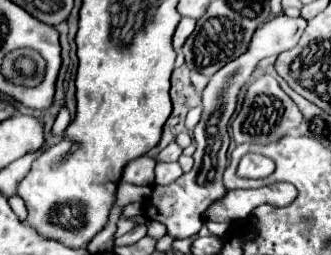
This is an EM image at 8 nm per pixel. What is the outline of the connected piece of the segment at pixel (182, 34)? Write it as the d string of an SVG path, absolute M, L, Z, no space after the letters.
M181 18L179 26L177 26L177 30L175 30L175 36L173 36L173 46L175 46L175 48L181 48L183 42L191 36L193 28L195 28L195 20L193 20L193 18Z

